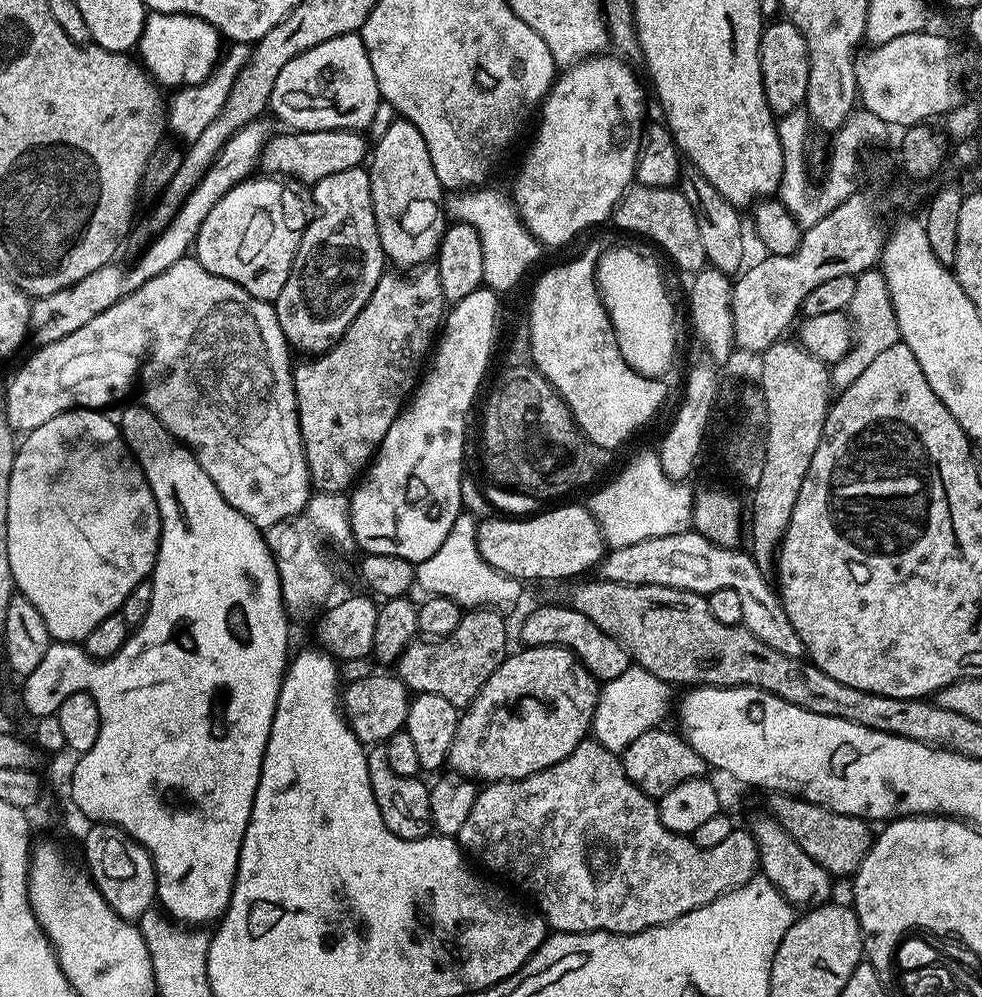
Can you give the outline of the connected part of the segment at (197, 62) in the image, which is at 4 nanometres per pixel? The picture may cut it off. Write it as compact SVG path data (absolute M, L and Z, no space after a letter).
M152 12L144 21L138 53L152 80L165 89L175 90L194 86L215 70L222 55L220 43L220 31L202 18L177 12Z

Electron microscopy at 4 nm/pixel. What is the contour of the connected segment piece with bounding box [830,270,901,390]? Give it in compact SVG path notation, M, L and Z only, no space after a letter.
M873 270L856 277L854 298L850 298L846 312L852 322L854 343L838 363L831 365L830 384L836 390L850 386L850 382L860 377L862 370L866 370L866 366L870 366L870 362L874 362L878 354L883 354L890 350L890 346L901 343L898 318L894 318L894 302L890 302L890 290L886 286L883 272Z

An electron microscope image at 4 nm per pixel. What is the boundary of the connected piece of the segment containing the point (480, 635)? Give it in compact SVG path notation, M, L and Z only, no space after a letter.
M490 607L465 611L450 634L411 640L394 665L395 675L408 687L409 693L439 694L457 710L467 708L482 686L486 686L490 674L494 674L505 656L509 655L508 628L504 620L501 613Z

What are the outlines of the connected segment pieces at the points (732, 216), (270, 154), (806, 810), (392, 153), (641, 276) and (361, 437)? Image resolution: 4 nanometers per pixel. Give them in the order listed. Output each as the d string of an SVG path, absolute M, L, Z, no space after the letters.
M688 166L680 173L678 181L678 190L686 198L686 202L690 202L690 210L694 210L694 218L698 222L698 234L702 238L702 250L704 251L705 261L711 267L722 270L729 274L736 274L745 267L744 260L744 228L746 232L746 224L740 221L741 213L736 205L732 204L726 198L722 198L722 194L718 194L718 190L714 190L714 186L710 186L710 182L706 182L704 175L694 167Z
M351 128L314 130L313 132L284 130L281 136L280 133L273 135L272 139L264 145L259 167L264 168L265 173L279 174L284 178L299 180L304 186L315 186L318 181L329 174L338 174L338 170L361 167L369 152L369 141L365 133L360 130Z
M784 792L771 793L767 799L767 811L779 822L782 830L786 830L786 834L790 834L790 838L794 838L794 842L798 842L798 846L818 862L818 866L825 868L829 876L848 878L856 873L858 866L862 866L862 858L866 858L874 839L874 832L868 829L871 828L869 821L838 814L797 796L787 796Z
M403 118L390 122L386 134L374 141L366 167L372 187L372 205L378 226L378 238L385 257L391 263L393 260L396 263L393 265L396 266L420 266L431 261L440 251L440 240L446 227L446 190L438 182L438 174L434 174L434 162L430 162L430 150L426 150L426 142L418 131L418 126Z
M605 247L596 259L596 287L600 301L608 311L612 329L616 335L618 346L622 350L622 358L635 372L653 378L663 377L673 367L672 355L676 352L676 312L672 309L672 300L664 289L664 280L660 277L660 268L652 260L647 260L636 248Z
M420 266L409 271L412 272L409 276L403 276L400 272L403 271L385 271L378 278L378 286L374 286L374 294L370 294L366 306L362 306L358 318L350 322L340 339L328 351L309 359L312 360L309 364L297 363L292 369L292 385L296 391L296 413L302 434L304 457L308 477L316 492L344 494L359 481L364 469L376 455L382 438L386 438L386 430L390 430L400 414L400 409L421 379L422 369L441 331L446 315L446 301L438 270L435 266Z

